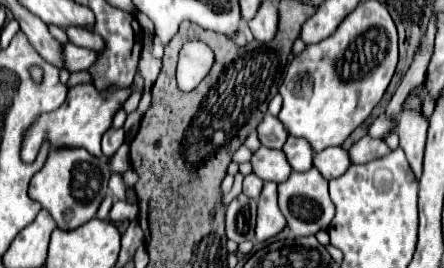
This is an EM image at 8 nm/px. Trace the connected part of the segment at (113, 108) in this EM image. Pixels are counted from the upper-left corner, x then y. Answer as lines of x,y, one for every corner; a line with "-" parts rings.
78,84
78,86
70,88
68,96
66,96
66,102
56,112
41,114
35,123
30,126
30,130
26,130
26,134
22,138
20,158
24,162
34,162
44,138
48,138
52,146
84,146
86,150
92,150
94,156
102,158
100,138
112,126
114,114
122,108
122,104
130,98
132,92
134,92
132,86
128,86
128,88
112,86
104,92
98,92
94,88
94,84

